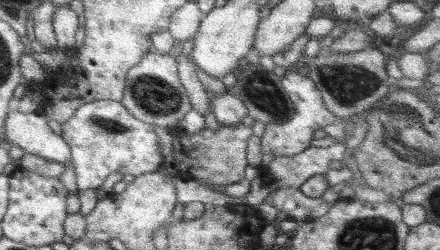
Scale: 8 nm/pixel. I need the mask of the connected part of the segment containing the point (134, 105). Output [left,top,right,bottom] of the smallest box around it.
[120,52,192,131]

